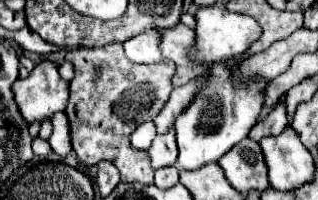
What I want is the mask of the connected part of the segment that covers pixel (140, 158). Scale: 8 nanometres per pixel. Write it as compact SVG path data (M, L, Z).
M107 44L101 48L69 48L65 60L73 62L75 78L71 80L71 96L67 118L77 158L85 166L109 160L117 166L121 182L153 184L153 168L147 152L131 146L129 136L145 120L155 118L167 102L173 86L171 76L175 64L161 60L157 64L135 64L123 54L123 44Z

